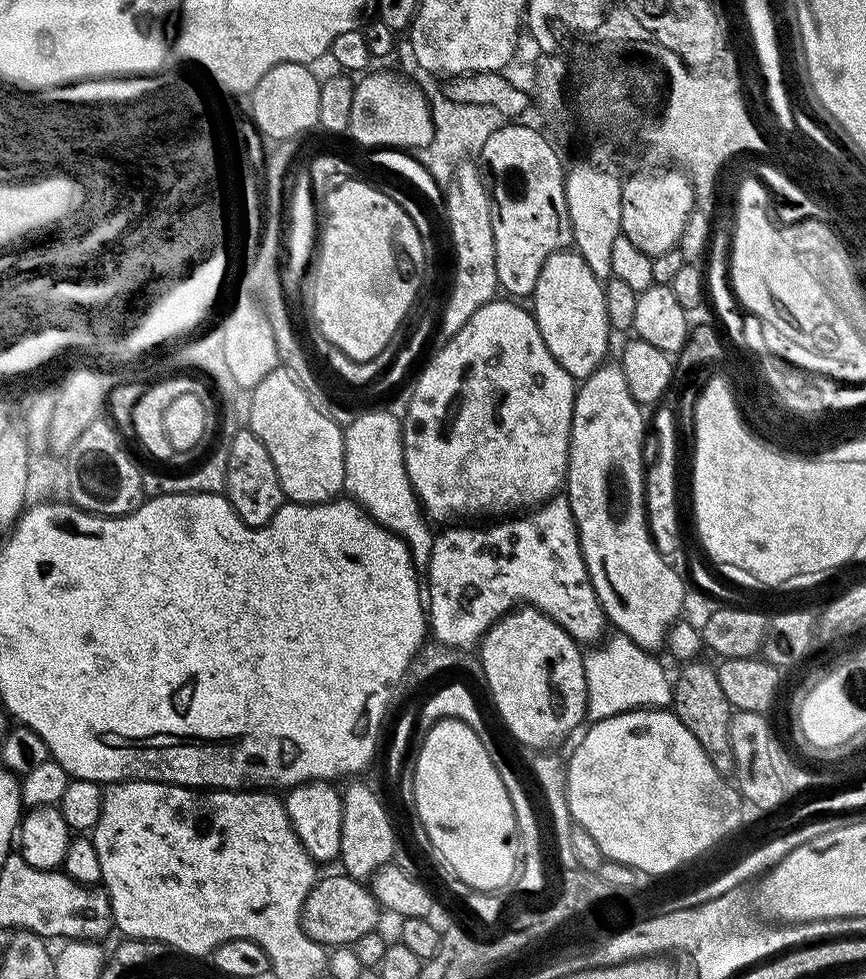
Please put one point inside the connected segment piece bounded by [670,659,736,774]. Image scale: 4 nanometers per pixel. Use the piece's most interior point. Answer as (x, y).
(697, 699)

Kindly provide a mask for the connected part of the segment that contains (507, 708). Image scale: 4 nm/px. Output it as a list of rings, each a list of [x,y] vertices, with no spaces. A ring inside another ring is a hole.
[[[520,606],[506,613],[478,645],[480,664],[484,667],[484,680],[492,691],[496,712],[504,719],[508,732],[520,744],[531,750],[552,750],[560,744],[580,723],[585,723],[588,714],[584,656],[581,645],[558,626],[546,614],[534,607]]]

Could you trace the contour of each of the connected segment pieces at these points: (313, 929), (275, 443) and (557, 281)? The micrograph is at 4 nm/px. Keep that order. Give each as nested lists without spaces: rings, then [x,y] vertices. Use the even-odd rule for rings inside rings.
[[[345,874],[321,875],[300,911],[304,933],[325,946],[355,946],[362,934],[370,934],[381,927],[380,916],[382,909],[372,897],[371,887]]]
[[[283,366],[276,367],[250,392],[250,414],[247,427],[258,434],[262,446],[274,461],[278,470],[278,482],[282,482],[285,497],[294,504],[326,504],[344,492],[344,429],[332,421],[327,411],[316,408],[313,397],[296,381],[296,377]]]
[[[565,250],[546,258],[546,266],[538,274],[538,286],[530,297],[530,308],[546,350],[554,354],[558,366],[569,372],[573,380],[583,382],[609,359],[608,339],[613,339],[614,333],[606,318],[604,285],[579,252]]]

